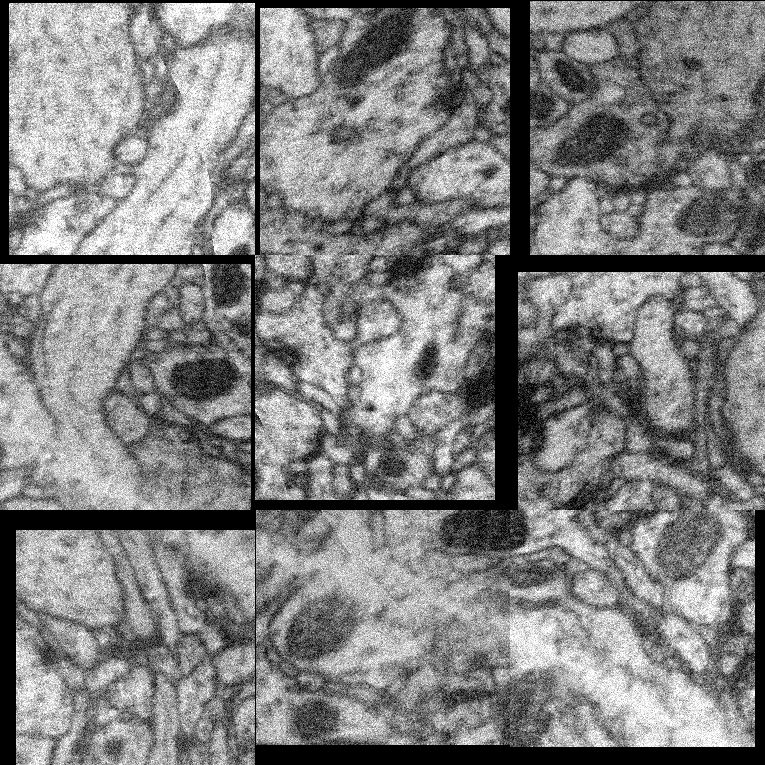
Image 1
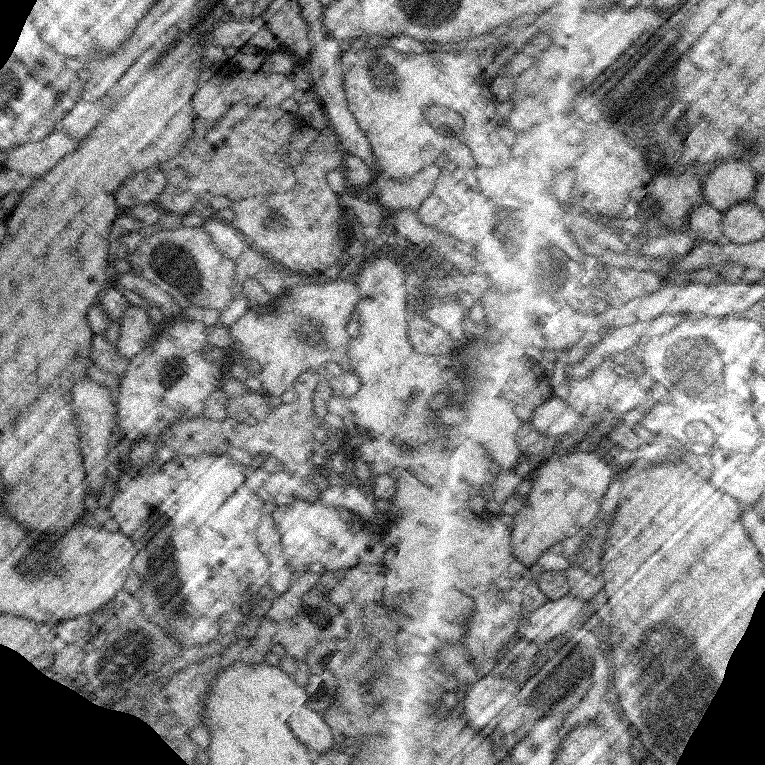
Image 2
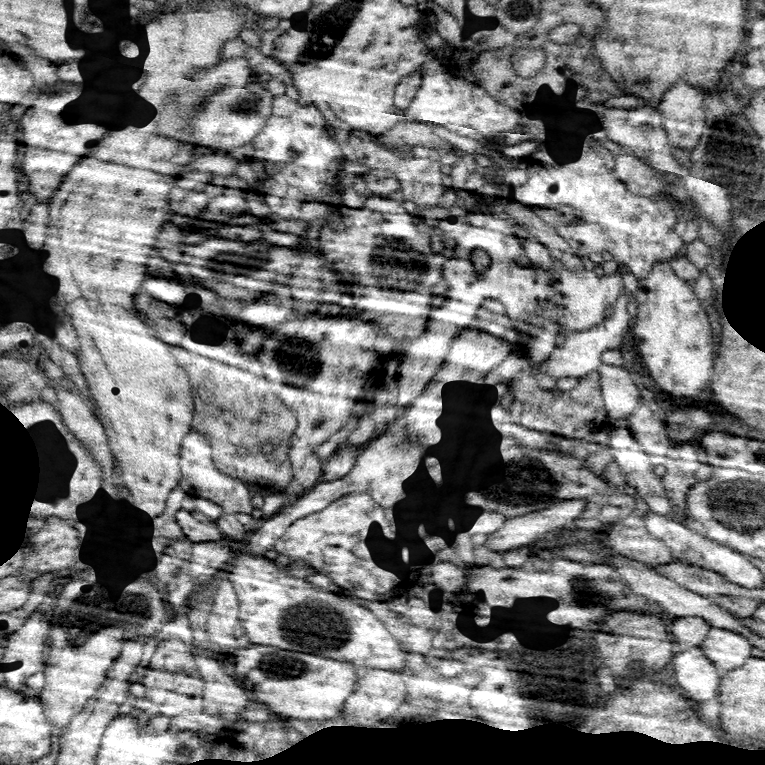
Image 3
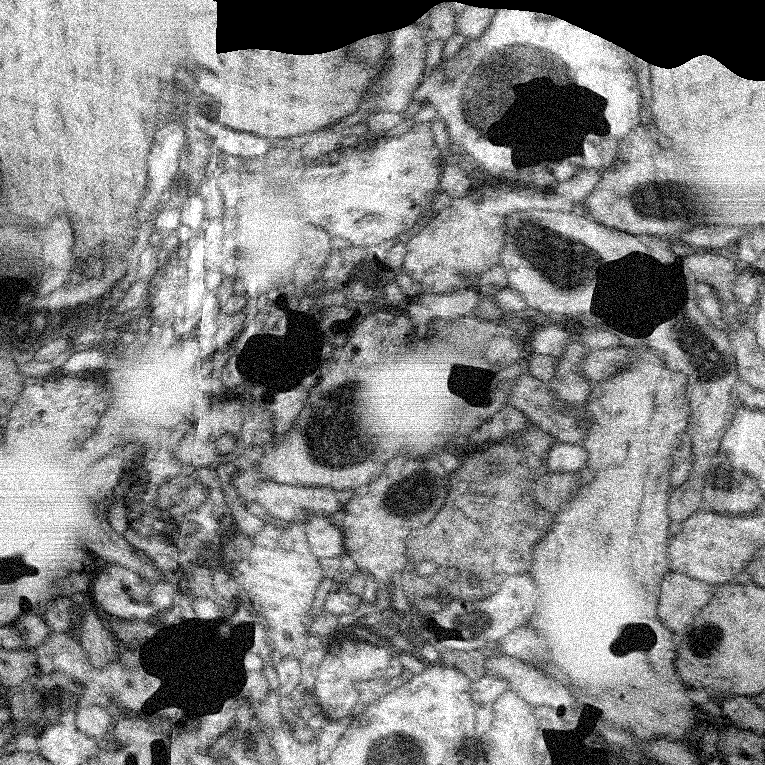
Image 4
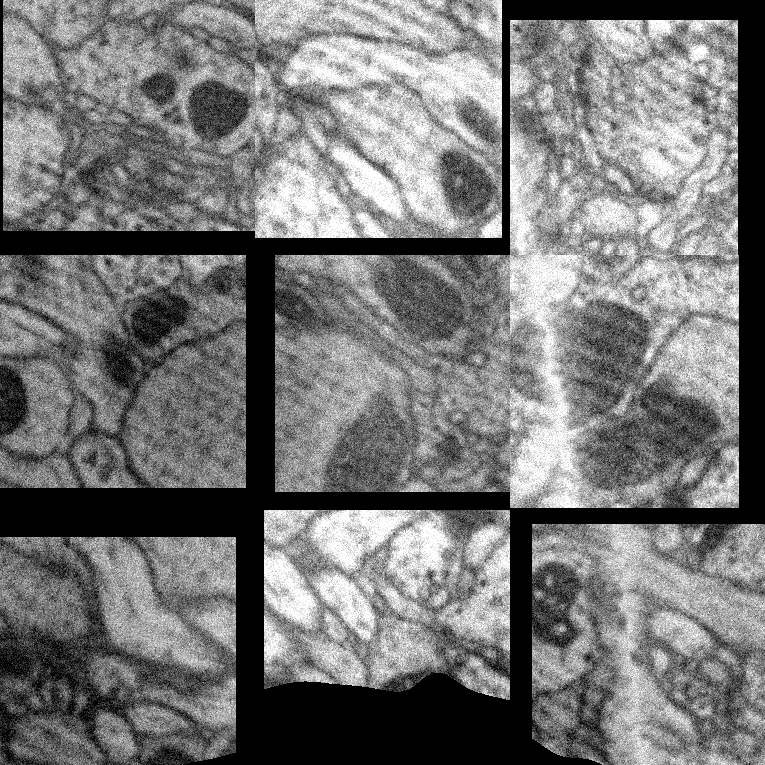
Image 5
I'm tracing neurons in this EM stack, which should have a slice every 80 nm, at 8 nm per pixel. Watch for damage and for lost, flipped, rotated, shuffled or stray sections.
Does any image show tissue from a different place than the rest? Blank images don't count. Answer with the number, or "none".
5

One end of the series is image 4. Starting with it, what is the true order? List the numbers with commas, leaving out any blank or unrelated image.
4, 3, 2, 1

